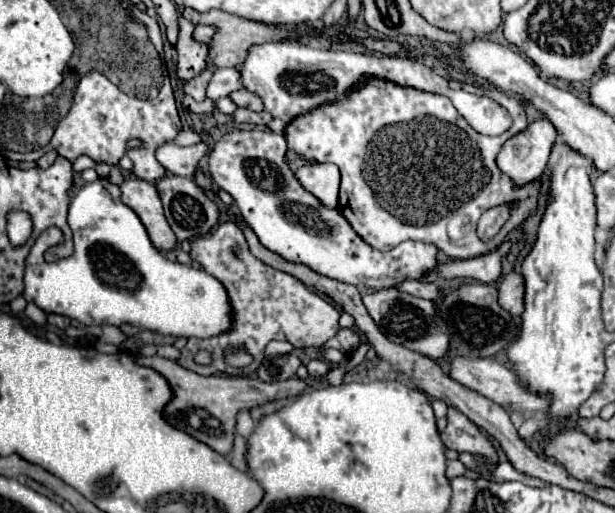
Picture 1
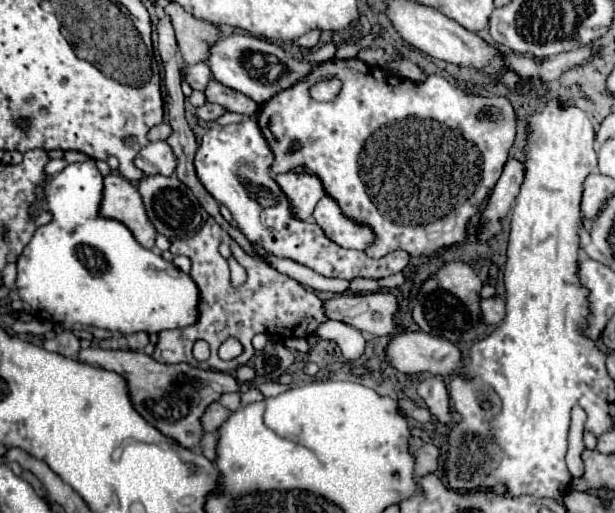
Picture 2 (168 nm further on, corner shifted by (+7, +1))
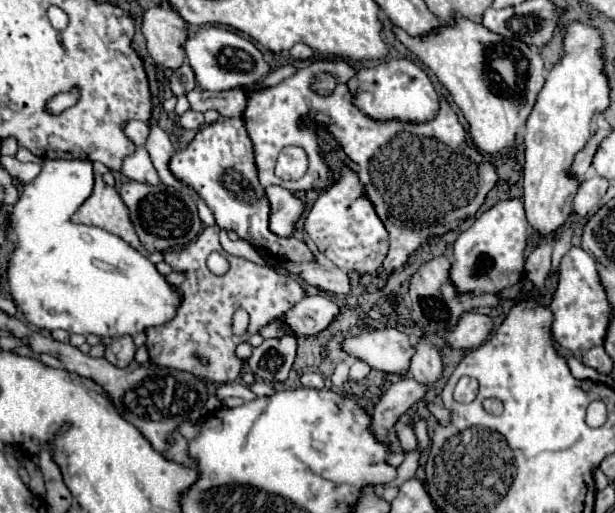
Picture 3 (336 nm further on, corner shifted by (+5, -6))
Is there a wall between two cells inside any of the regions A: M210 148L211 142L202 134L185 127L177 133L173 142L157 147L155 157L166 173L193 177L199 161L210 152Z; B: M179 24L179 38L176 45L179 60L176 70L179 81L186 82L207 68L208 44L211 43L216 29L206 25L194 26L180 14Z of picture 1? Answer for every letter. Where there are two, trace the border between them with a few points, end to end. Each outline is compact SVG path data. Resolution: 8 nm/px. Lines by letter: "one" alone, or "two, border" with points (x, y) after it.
A: two, border (204, 138), (199, 142), (187, 145), (172, 142)
B: two, border (194, 26), (192, 35), (207, 44)

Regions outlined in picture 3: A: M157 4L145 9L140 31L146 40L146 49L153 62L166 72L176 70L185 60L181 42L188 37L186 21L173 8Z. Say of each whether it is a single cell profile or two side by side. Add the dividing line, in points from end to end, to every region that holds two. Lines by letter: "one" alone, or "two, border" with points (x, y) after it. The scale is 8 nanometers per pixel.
A: one

